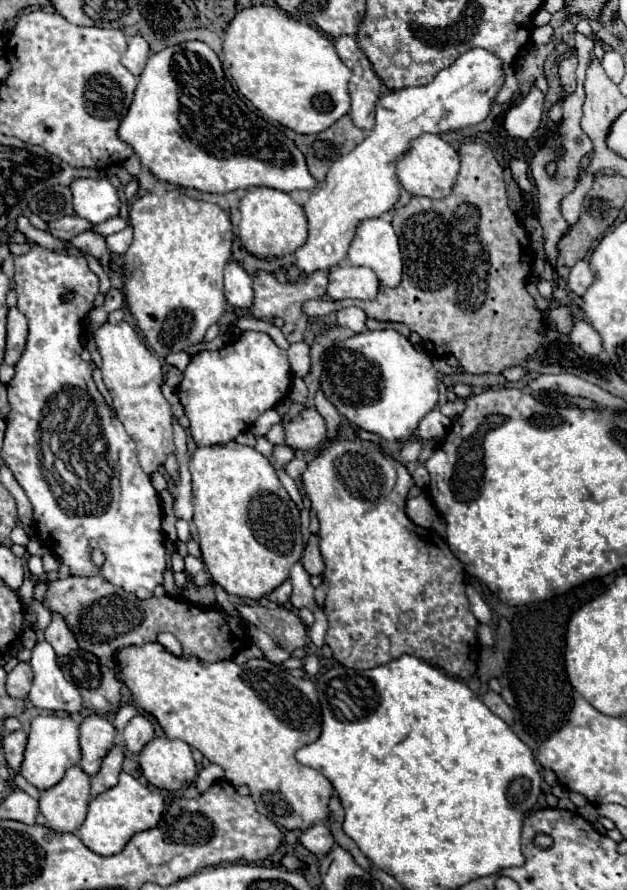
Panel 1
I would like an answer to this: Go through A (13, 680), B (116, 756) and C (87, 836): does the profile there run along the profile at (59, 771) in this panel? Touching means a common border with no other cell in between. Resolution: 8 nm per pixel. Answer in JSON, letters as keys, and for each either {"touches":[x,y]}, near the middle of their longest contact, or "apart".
{"A":"apart","B":"apart","C":"apart"}

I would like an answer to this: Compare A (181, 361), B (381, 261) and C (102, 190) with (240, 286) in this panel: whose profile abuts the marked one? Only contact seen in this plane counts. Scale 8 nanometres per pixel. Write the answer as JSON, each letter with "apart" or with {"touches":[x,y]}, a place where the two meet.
{"A":"apart","B":"apart","C":"apart"}

